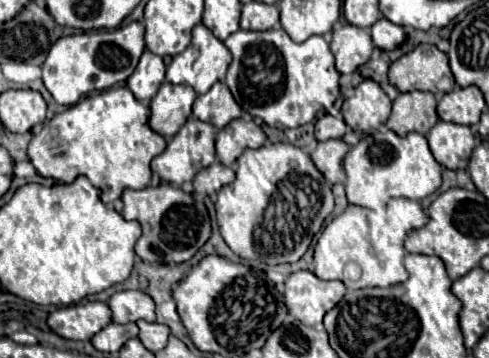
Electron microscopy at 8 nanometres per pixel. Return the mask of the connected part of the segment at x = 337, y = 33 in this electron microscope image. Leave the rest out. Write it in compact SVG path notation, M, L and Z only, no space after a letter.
M344 24L334 30L330 50L336 58L336 70L340 74L352 74L354 70L358 70L358 66L368 62L374 50L370 30Z

